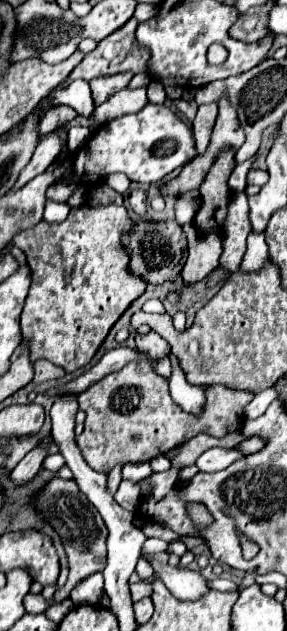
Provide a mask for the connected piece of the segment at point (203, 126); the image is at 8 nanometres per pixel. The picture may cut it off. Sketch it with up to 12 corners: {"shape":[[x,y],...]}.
{"shape":[[218,104],[199,106],[193,120],[198,153],[205,153],[218,115]]}

